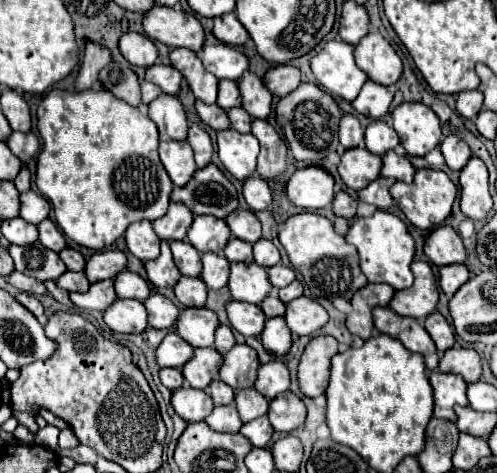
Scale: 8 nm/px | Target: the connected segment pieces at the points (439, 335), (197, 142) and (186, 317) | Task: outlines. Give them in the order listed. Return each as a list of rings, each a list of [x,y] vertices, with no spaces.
[[[432,312],[424,320],[424,328],[428,330],[428,334],[434,340],[434,344],[436,344],[440,354],[444,350],[452,348],[452,344],[454,344],[454,330],[452,330],[452,326],[446,322],[446,318],[440,312]]]
[[[192,124],[190,130],[188,130],[188,142],[194,150],[194,158],[196,158],[196,166],[198,168],[204,168],[206,164],[210,164],[210,158],[212,158],[212,140],[208,136],[208,132],[204,128],[200,128],[198,124]]]
[[[186,308],[176,320],[176,334],[192,348],[212,346],[216,328],[218,316],[208,308]]]

